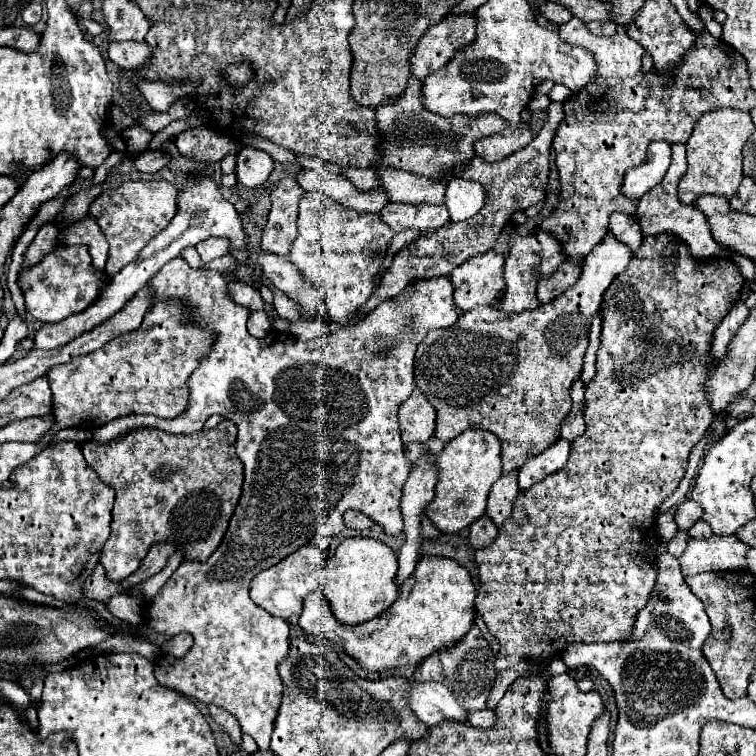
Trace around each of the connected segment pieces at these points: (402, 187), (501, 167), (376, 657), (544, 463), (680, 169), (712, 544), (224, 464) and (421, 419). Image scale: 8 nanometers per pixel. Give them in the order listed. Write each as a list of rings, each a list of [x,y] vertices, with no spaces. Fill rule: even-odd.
[[[382,169],[378,171],[386,193],[396,203],[428,203],[428,205],[444,205],[446,187],[442,181],[432,181],[426,177],[418,177],[406,171]]]
[[[550,103],[548,119],[544,121],[542,131],[524,149],[516,151],[514,155],[510,155],[508,159],[498,161],[498,163],[486,163],[480,157],[474,157],[472,163],[456,169],[458,177],[474,179],[484,185],[484,189],[488,193],[488,201],[486,201],[486,207],[482,209],[482,213],[478,213],[472,219],[466,219],[462,223],[450,221],[446,227],[440,227],[440,229],[432,231],[430,235],[422,235],[416,241],[412,241],[410,245],[402,247],[396,253],[394,263],[390,265],[390,271],[384,275],[380,289],[370,297],[370,301],[366,301],[364,307],[360,307],[360,313],[368,314],[368,311],[378,307],[382,301],[388,301],[390,297],[396,297],[398,293],[402,293],[410,279],[416,279],[416,277],[428,279],[428,277],[436,277],[436,275],[448,275],[454,267],[458,267],[466,259],[492,249],[500,229],[508,223],[512,213],[516,213],[520,209],[528,209],[532,205],[544,205],[546,189],[548,189],[548,173],[550,173],[548,171],[549,150],[562,117],[564,117],[562,103]]]
[[[420,557],[414,575],[400,587],[396,603],[380,617],[366,621],[360,635],[352,635],[350,645],[342,645],[368,671],[386,671],[400,665],[418,665],[428,655],[462,639],[476,615],[476,587],[470,573],[448,557]]]
[[[558,439],[554,445],[544,449],[544,453],[526,461],[526,465],[518,473],[520,489],[530,489],[536,481],[542,481],[546,475],[560,471],[568,461],[568,453],[570,443],[566,443],[566,439]]]
[[[674,143],[672,145],[672,163],[670,169],[666,173],[666,177],[662,179],[662,183],[658,187],[652,187],[646,195],[642,195],[642,199],[638,201],[638,209],[636,209],[636,219],[640,223],[640,229],[644,235],[658,235],[658,233],[674,233],[676,237],[680,237],[688,247],[690,253],[694,257],[712,257],[712,255],[734,255],[726,249],[718,249],[718,245],[714,245],[714,237],[710,233],[710,223],[706,221],[704,213],[698,209],[682,209],[678,203],[678,181],[680,177],[686,173],[686,147],[682,143]]]
[[[712,535],[708,539],[692,537],[678,561],[682,567],[682,575],[748,571],[746,569],[748,549],[750,545],[740,541],[736,535],[728,537]]]
[[[222,421],[210,431],[198,431],[192,435],[168,435],[158,429],[138,429],[126,433],[122,441],[106,445],[106,449],[104,445],[96,445],[92,441],[82,443],[86,463],[116,491],[110,525],[112,531],[100,553],[100,563],[110,579],[122,581],[132,575],[140,567],[144,555],[156,543],[170,543],[184,553],[184,559],[194,561],[206,561],[214,553],[240,499],[244,481],[244,465],[236,457],[234,443],[236,425],[232,421]]]
[[[414,389],[410,399],[400,405],[398,419],[404,445],[414,441],[428,441],[434,435],[436,411],[418,389]]]

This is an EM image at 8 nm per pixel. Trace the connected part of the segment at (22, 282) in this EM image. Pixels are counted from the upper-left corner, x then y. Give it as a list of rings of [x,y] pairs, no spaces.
[[[57,245],[46,253],[34,267],[18,273],[18,287],[26,299],[26,311],[42,323],[58,323],[74,313],[84,311],[106,285],[102,273],[92,267],[91,256],[85,245]]]

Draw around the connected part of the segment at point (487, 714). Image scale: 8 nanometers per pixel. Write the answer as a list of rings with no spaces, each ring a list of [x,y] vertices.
[[[490,709],[470,711],[470,713],[468,713],[468,721],[470,721],[474,727],[490,727],[490,723],[494,723],[494,711],[490,711]]]

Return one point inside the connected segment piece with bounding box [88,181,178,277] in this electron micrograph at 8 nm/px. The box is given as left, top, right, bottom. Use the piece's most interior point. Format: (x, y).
(129, 215)

